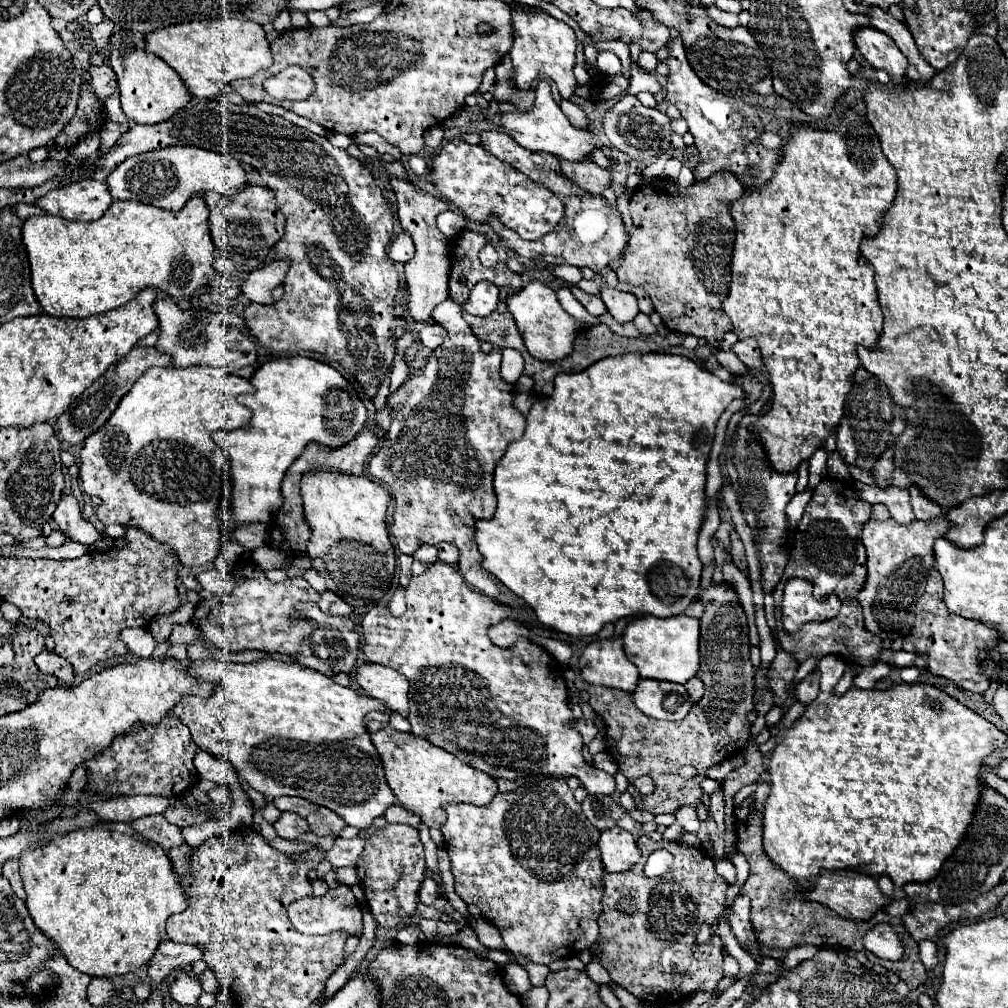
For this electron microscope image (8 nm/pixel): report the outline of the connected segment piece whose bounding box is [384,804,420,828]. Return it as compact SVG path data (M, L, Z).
M394 804L392 808L388 808L386 812L384 812L384 818L388 820L388 822L392 822L392 824L408 824L408 826L414 826L414 828L418 828L418 824L420 824L420 818L416 818L414 814L410 814L406 808L402 808L400 804Z

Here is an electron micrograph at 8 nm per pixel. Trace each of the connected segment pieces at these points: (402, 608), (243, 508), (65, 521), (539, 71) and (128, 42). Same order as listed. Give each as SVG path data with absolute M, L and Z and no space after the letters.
M396 588L390 604L388 604L388 610L394 614L394 616L402 616L406 612L406 602L404 602L404 588Z
M290 356L264 362L250 376L250 382L256 388L256 392L238 396L238 402L248 406L254 414L250 422L244 428L231 432L220 430L214 434L214 442L224 450L232 466L234 488L228 494L228 502L234 506L230 514L236 526L242 522L260 522L260 520L268 522L276 516L276 510L282 506L280 486L286 476L286 470L304 452L308 442L320 442L324 446L340 446L344 442L350 442L366 422L366 406L354 392L350 382L338 370L314 358Z
M72 494L62 496L62 500L58 502L58 506L52 514L52 520L54 520L56 528L62 530L66 534L66 538L72 542L92 544L94 540L98 540L98 530L90 522L86 522L86 518L80 512L78 500Z
M512 6L512 26L514 26L514 44L508 52L514 64L514 82L518 88L528 90L532 86L532 80L542 76L548 78L560 92L562 98L572 98L576 90L576 78L572 74L572 68L576 64L576 34L574 30L554 16L546 14L540 8L534 6Z
M116 30L110 36L108 64L118 76L122 112L136 124L156 124L168 120L172 114L182 110L190 100L180 76L162 58L148 54L144 38L130 30Z

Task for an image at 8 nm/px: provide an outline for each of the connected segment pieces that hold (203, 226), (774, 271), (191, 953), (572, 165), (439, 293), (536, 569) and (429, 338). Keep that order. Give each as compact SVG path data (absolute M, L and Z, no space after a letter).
M192 196L180 212L168 212L132 200L116 200L102 218L86 224L40 214L22 222L22 242L28 252L32 288L38 304L46 314L58 318L86 318L108 312L132 300L146 286L164 290L172 298L192 296L198 286L208 282L208 274L214 274L216 260L208 228L208 208L202 196Z
M844 108L842 114L844 116L838 120L838 126L834 130L818 130L818 128L798 126L798 124L790 122L794 126L794 130L792 130L790 138L784 140L784 144L780 146L780 160L774 166L774 176L768 182L764 182L764 186L760 186L760 188L752 186L748 190L744 190L744 194L738 200L730 202L730 206L728 206L730 216L736 224L736 240L734 240L734 252L732 252L732 264L730 264L732 284L730 284L730 292L728 292L726 300L722 302L722 308L730 316L732 328L738 334L738 338L754 336L758 340L762 362L770 372L770 382L772 382L772 390L774 390L772 408L768 414L758 418L750 430L754 432L756 438L760 438L764 442L772 466L780 472L794 472L800 462L810 460L812 450L820 448L826 442L828 432L834 426L838 426L838 422L842 418L846 394L852 386L852 374L860 366L858 356L856 356L856 346L862 344L866 348L876 348L876 340L882 330L882 310L878 306L874 270L872 270L870 262L866 262L866 258L860 254L860 240L864 234L874 236L878 232L880 218L896 196L896 170L882 154L880 138L876 136L872 124L866 118L858 116L852 108Z
M164 940L154 958L150 960L150 968L148 968L148 976L154 982L160 982L162 978L166 978L174 968L188 964L188 958L202 958L204 952L198 946L192 944L176 944L172 940Z
M560 158L562 172L572 178L578 186L584 186L590 194L602 194L610 186L610 172L600 168L592 158L584 158L580 162L568 162Z
M390 176L392 188L398 198L398 218L404 230L412 234L412 240L416 244L414 258L404 266L406 274L406 290L408 290L408 312L414 320L420 324L426 324L426 320L432 318L434 308L448 298L448 276L450 276L450 246L448 238L436 228L436 216L450 208L450 204L442 198L436 198L424 190L418 190L410 186L404 180L398 180L396 176Z
M622 354L594 362L582 372L558 374L554 378L554 394L534 402L526 416L526 430L520 440L508 444L504 458L496 464L494 490L498 496L498 508L492 520L476 522L476 544L482 554L482 568L494 574L506 588L518 594L530 608L534 608L538 620L568 636L592 636L602 630L604 624L616 622L624 616L648 612L660 618L682 614L698 596L702 562L696 554L698 530L704 516L704 486L706 486L706 462L714 442L716 422L728 404L744 396L738 384L722 382L716 374L702 370L694 360L678 354Z
M428 324L420 330L420 342L430 348L430 350L436 350L446 338L446 330L440 326L440 324Z

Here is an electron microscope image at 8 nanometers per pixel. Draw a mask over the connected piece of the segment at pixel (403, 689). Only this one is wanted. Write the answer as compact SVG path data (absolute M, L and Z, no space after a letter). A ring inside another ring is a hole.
M362 664L356 670L356 680L372 698L382 700L392 712L408 718L410 684L400 672L380 664Z

